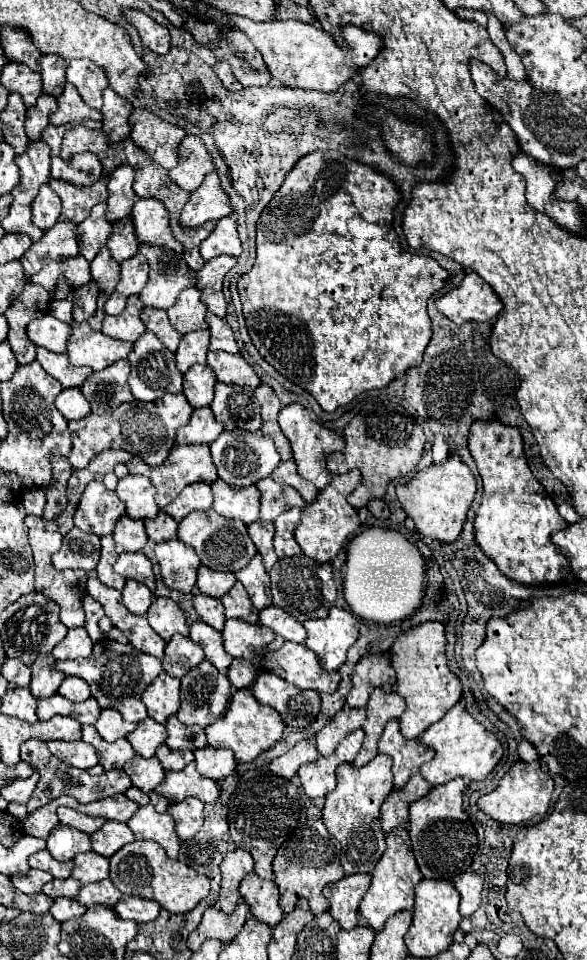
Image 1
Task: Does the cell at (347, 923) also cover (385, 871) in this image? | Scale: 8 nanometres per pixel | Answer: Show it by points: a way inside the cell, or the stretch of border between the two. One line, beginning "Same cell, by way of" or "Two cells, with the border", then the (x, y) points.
Two cells, with the border (359, 913), (360, 902), (366, 895), (366, 890), (370, 887), (372, 881), (371, 873)

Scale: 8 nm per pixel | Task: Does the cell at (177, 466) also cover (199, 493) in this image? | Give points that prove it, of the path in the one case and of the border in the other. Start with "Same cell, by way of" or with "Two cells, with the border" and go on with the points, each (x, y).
Two cells, with the border (164, 509), (176, 500), (186, 486), (195, 483), (208, 483), (211, 485)

